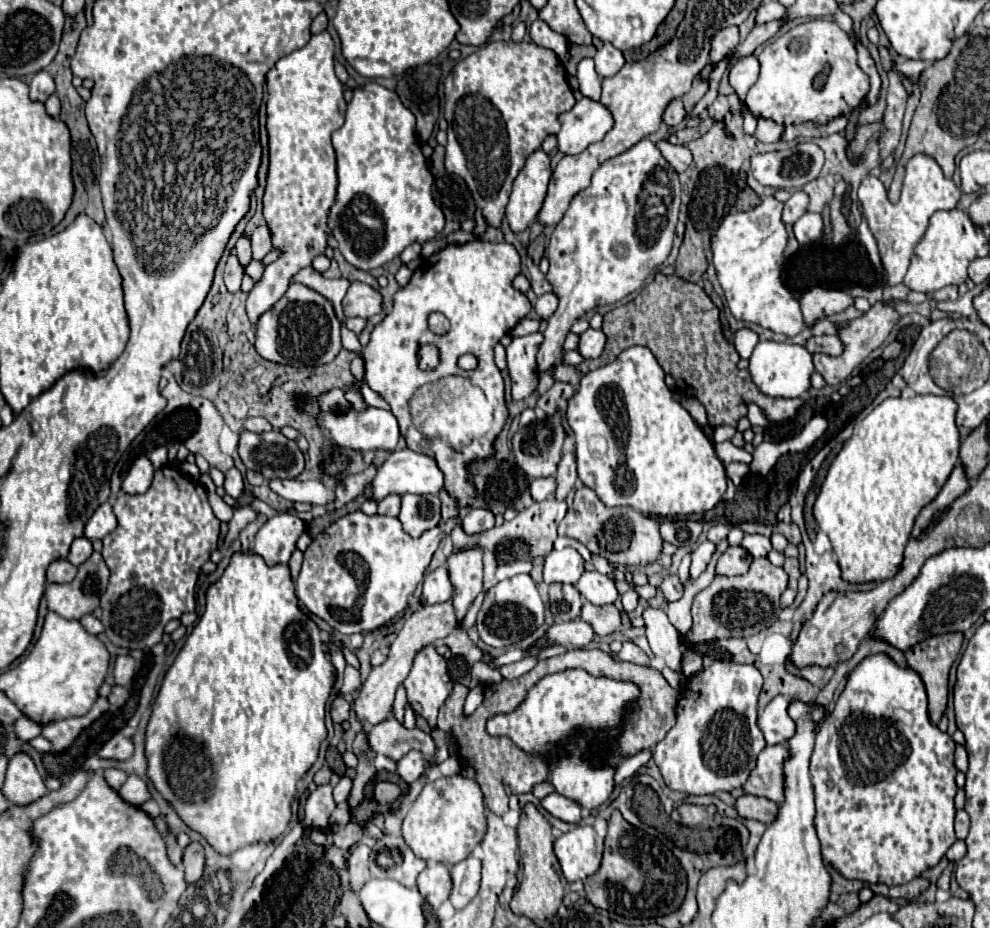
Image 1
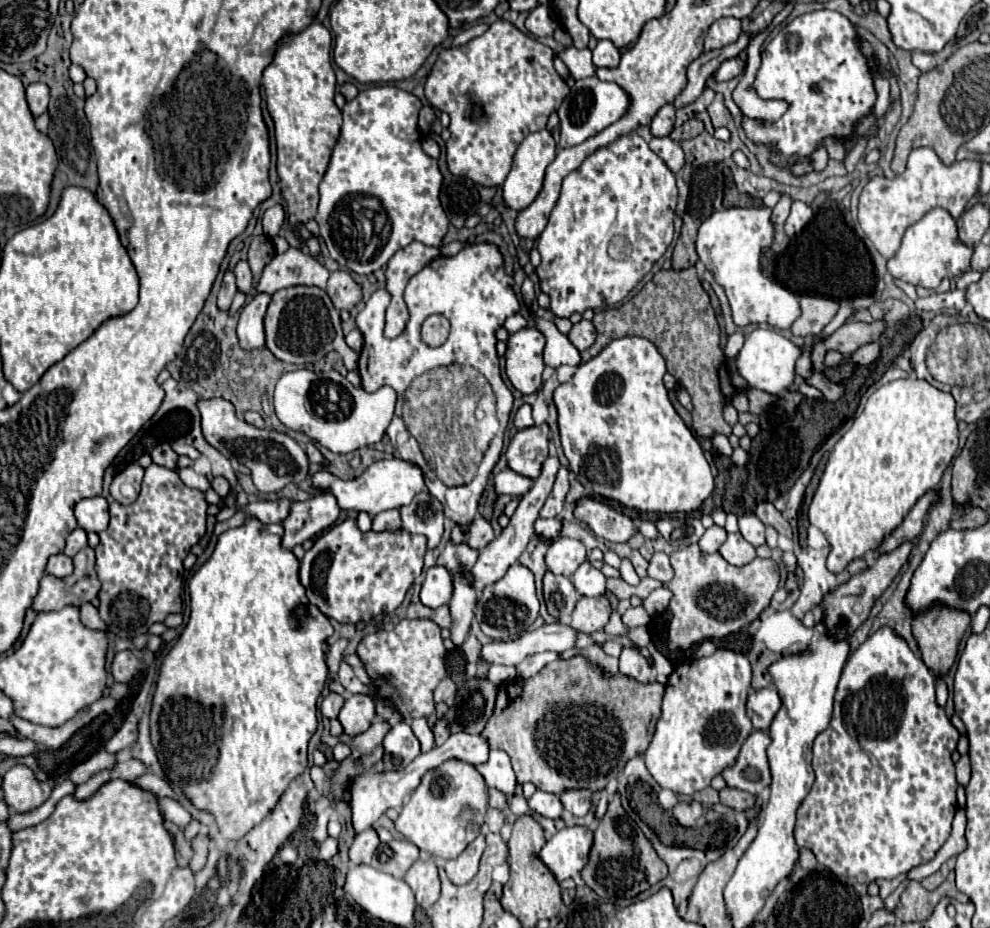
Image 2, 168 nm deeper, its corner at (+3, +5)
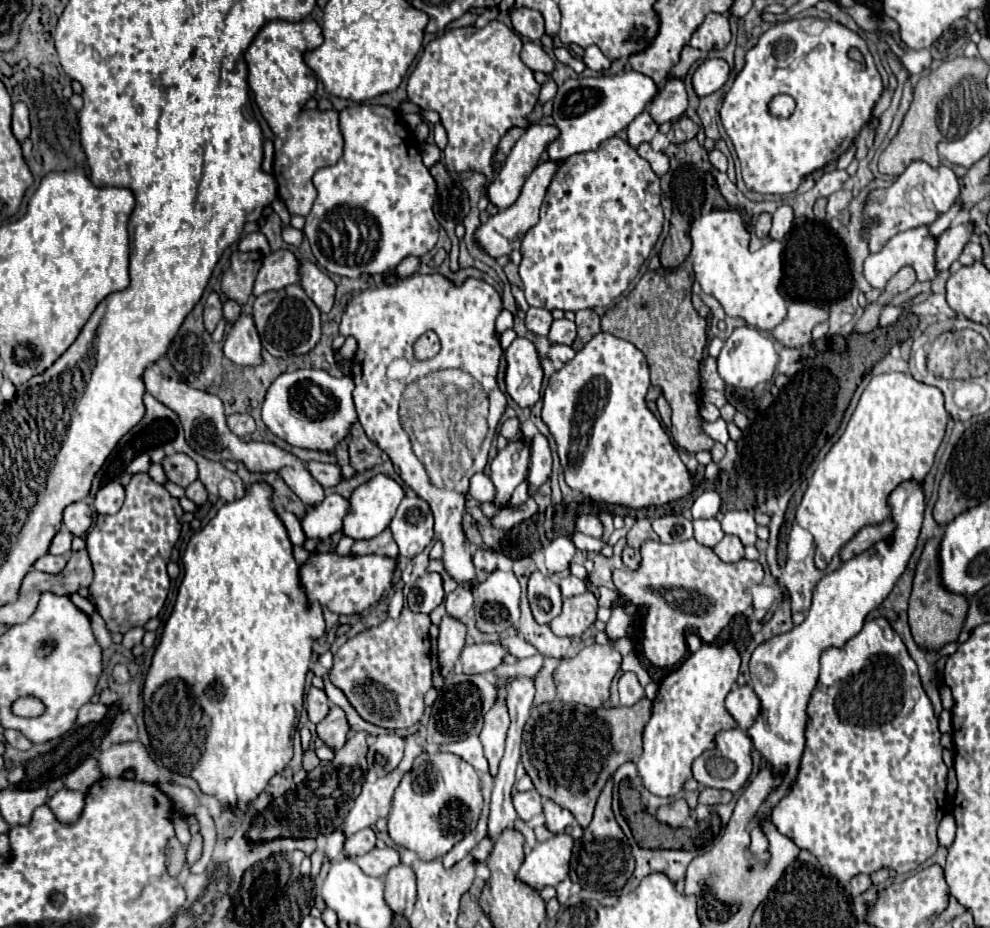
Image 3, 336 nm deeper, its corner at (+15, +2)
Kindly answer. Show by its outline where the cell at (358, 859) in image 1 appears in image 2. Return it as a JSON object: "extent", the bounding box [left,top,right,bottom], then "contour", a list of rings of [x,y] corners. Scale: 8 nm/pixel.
{"extent":[350,827,380,865],"contour":[[[372,827],[358,833],[354,843],[350,845],[350,863],[352,865],[360,865],[360,863],[368,865],[374,851],[376,851],[376,847],[378,847],[378,843],[380,843],[378,835],[376,835],[376,831]]]}

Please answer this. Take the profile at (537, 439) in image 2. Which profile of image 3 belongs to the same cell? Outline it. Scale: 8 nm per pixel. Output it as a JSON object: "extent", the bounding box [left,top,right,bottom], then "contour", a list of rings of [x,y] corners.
{"extent":[492,442,530,508],"contour":[[[508,442],[504,450],[492,460],[492,482],[496,486],[496,496],[492,500],[494,506],[506,508],[514,488],[526,480],[530,462],[530,448],[524,442]]]}

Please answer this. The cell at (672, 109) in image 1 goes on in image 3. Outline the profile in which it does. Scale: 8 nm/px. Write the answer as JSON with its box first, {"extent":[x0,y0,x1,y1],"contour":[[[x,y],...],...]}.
{"extent":[626,112,658,148],"contour":[[[642,112],[640,116],[636,116],[636,118],[628,124],[626,132],[628,132],[628,144],[630,144],[632,148],[638,148],[638,144],[652,140],[652,136],[658,132],[658,126],[654,124],[654,120],[650,118],[648,112]]]}

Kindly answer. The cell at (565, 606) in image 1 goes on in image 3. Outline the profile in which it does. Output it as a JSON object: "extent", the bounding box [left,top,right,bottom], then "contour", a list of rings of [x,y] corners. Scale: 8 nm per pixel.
{"extent":[528,570,562,624],"contour":[[[534,570],[528,580],[528,602],[534,614],[534,620],[538,624],[550,624],[558,614],[562,606],[560,588],[554,578],[548,574],[542,574],[540,570]]]}

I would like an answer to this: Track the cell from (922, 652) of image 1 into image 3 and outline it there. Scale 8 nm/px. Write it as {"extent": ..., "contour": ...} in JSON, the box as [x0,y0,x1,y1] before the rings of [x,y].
{"extent":[908,538,968,650],"contour":[[[932,538],[926,542],[924,552],[920,556],[920,562],[916,566],[912,596],[910,596],[910,608],[908,608],[908,622],[912,628],[912,636],[916,644],[920,644],[926,650],[942,648],[948,642],[956,642],[958,634],[964,626],[966,612],[968,612],[968,600],[962,594],[954,594],[946,590],[940,582],[940,560],[938,560],[938,548],[940,538]]]}

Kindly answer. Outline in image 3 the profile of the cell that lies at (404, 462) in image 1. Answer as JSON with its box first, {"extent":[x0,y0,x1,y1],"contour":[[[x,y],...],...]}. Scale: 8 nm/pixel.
{"extent":[342,474,404,540],"contour":[[[384,474],[374,476],[368,484],[356,488],[356,492],[350,496],[350,512],[344,518],[342,534],[352,540],[376,538],[380,532],[384,532],[390,526],[402,498],[404,498],[404,490],[400,488],[400,484],[396,484],[392,478],[388,478]]]}

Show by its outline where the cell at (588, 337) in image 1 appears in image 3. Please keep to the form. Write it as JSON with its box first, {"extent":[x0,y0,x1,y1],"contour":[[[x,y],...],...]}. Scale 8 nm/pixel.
{"extent":[548,318,576,346],"contour":[[[562,318],[562,320],[554,320],[552,326],[550,326],[550,332],[548,332],[548,340],[552,344],[566,344],[570,346],[576,338],[576,324]]]}

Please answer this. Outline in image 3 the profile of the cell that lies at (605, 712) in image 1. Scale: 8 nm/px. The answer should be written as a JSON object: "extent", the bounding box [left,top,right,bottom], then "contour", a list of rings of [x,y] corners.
{"extent":[544,800,574,834],"contour":[[[546,800],[546,802],[544,802],[544,816],[546,816],[546,828],[548,828],[550,832],[554,832],[554,834],[564,832],[564,830],[574,822],[574,816],[572,816],[568,810],[560,808],[560,806],[558,806],[556,802],[552,802],[552,800]]]}

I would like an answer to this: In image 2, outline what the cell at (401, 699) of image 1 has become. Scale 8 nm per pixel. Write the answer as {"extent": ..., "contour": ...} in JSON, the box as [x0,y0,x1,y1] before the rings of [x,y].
{"extent":[384,719,420,771],"contour":[[[400,719],[384,737],[384,765],[390,771],[400,771],[420,755],[420,741],[410,725]]]}

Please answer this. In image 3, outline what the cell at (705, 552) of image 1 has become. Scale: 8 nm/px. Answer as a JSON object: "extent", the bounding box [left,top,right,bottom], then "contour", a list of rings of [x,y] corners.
{"extent":[694,518,724,546],"contour":[[[716,518],[694,520],[694,538],[704,546],[716,546],[724,538],[724,530]]]}

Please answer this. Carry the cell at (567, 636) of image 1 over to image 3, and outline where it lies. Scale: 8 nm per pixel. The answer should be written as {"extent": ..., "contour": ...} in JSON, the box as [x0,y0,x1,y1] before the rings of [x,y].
{"extent":[460,644,508,674],"contour":[[[472,644],[464,646],[460,654],[462,662],[462,672],[464,674],[486,674],[494,670],[504,654],[508,654],[500,644]]]}

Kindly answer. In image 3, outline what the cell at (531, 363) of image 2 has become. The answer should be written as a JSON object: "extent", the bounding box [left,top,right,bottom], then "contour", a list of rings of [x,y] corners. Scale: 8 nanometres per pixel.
{"extent":[506,338,544,408],"contour":[[[514,338],[506,350],[506,390],[520,408],[532,408],[540,398],[544,370],[534,344],[528,338]]]}

